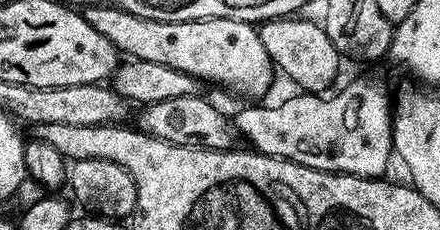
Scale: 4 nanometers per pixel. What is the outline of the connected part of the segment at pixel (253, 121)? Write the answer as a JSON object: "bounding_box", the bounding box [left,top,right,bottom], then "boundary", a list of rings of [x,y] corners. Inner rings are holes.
{"bounding_box":[231,82,394,178],"boundary":[[[349,82],[345,87],[342,88],[338,94],[330,93],[329,99],[324,102],[324,97],[318,96],[313,92],[297,92],[294,98],[289,98],[286,102],[281,102],[278,106],[261,106],[265,104],[245,104],[241,111],[237,115],[231,118],[232,125],[245,133],[245,138],[250,147],[258,154],[272,154],[275,158],[285,158],[288,162],[298,162],[303,164],[307,168],[312,170],[332,170],[334,172],[340,172],[342,174],[354,174],[360,178],[381,178],[384,175],[384,170],[389,166],[389,154],[394,153],[393,149],[393,111],[391,109],[391,98],[384,94],[377,86],[372,86],[369,82]]]}

